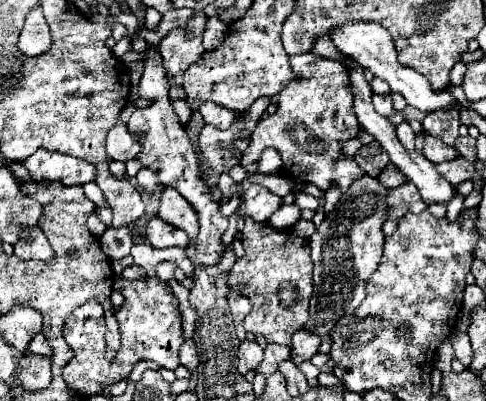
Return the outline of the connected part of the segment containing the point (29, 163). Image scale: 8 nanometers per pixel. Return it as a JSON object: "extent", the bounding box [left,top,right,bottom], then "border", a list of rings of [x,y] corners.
{"extent":[22,149,96,185],"border":[[[38,149],[34,155],[22,161],[28,169],[32,181],[44,183],[44,181],[58,181],[62,185],[84,185],[96,177],[96,167],[58,151]]]}

